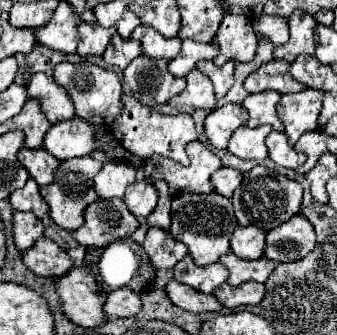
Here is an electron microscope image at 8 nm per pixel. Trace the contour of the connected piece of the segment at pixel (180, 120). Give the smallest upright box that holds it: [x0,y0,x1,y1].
[109,96,197,164]

